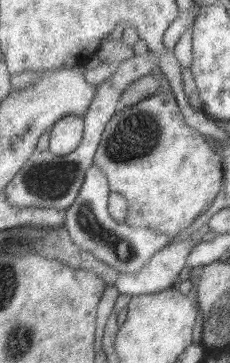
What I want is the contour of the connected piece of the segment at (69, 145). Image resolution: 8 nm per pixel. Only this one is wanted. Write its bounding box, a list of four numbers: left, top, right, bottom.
[51,115,85,155]

